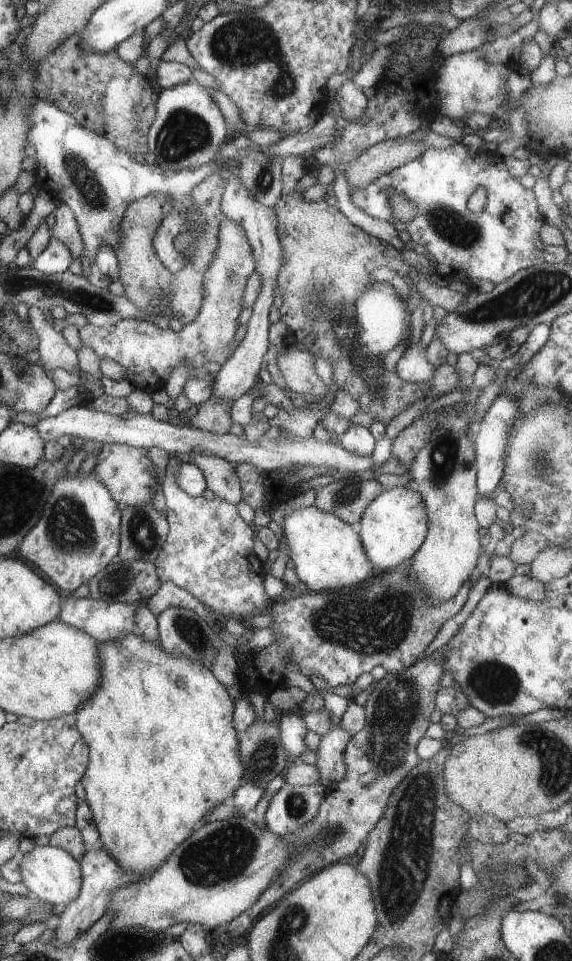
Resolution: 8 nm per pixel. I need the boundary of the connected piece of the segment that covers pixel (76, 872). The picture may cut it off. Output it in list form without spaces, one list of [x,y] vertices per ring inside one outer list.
[[[52,845],[35,846],[26,854],[20,854],[19,867],[23,876],[21,880],[30,895],[42,902],[54,905],[56,912],[62,912],[63,908],[75,898],[78,898],[82,882],[80,863],[62,847]]]

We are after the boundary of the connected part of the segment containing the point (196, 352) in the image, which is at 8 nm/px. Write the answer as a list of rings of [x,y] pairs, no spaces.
[[[225,220],[222,222],[219,227],[219,246],[214,254],[214,260],[210,264],[210,268],[206,270],[206,274],[204,276],[205,284],[204,284],[204,300],[202,307],[200,308],[199,314],[196,316],[196,319],[193,322],[184,325],[180,332],[173,332],[171,329],[162,330],[154,323],[148,322],[146,320],[138,319],[132,320],[120,320],[120,322],[113,324],[112,326],[102,326],[102,328],[96,328],[96,326],[87,325],[78,327],[78,332],[80,335],[80,339],[82,340],[82,344],[84,346],[91,348],[94,350],[94,353],[98,358],[105,359],[110,358],[116,361],[118,364],[126,368],[126,373],[128,374],[127,379],[133,384],[136,389],[142,389],[145,392],[154,392],[158,388],[163,388],[163,385],[168,382],[168,378],[170,378],[170,374],[172,374],[172,370],[176,368],[176,366],[180,366],[180,364],[188,364],[194,372],[192,372],[191,378],[200,378],[200,380],[204,380],[204,382],[208,382],[208,384],[213,384],[216,379],[216,374],[218,374],[218,370],[222,368],[222,364],[232,356],[232,352],[236,350],[238,347],[238,342],[236,342],[236,330],[240,327],[240,313],[242,312],[242,294],[244,294],[244,288],[246,287],[246,282],[248,282],[248,278],[252,276],[255,272],[255,259],[252,257],[252,248],[246,239],[246,234],[244,232],[244,228],[238,225],[238,222]]]

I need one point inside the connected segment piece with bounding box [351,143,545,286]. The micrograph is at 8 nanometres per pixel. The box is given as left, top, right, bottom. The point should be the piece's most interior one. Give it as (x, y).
(466, 246)

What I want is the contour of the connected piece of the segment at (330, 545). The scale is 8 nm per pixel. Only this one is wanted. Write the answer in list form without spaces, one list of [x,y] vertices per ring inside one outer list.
[[[289,506],[284,516],[282,536],[290,550],[290,566],[309,590],[339,590],[366,584],[378,574],[366,558],[355,526],[342,521],[330,512],[316,506],[295,508]]]

